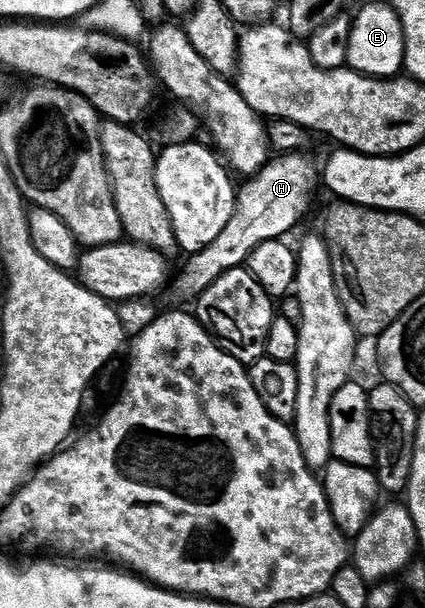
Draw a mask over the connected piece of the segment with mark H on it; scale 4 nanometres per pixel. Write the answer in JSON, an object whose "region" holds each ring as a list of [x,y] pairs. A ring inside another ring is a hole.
{"region":[[[285,153],[268,162],[260,172],[248,180],[249,183],[237,192],[235,213],[227,221],[227,229],[207,245],[207,249],[188,256],[189,264],[181,275],[181,287],[192,297],[200,297],[223,273],[236,267],[245,267],[251,253],[263,245],[263,241],[285,239],[288,231],[304,217],[309,209],[309,199],[317,183],[319,171],[301,153]]]}

